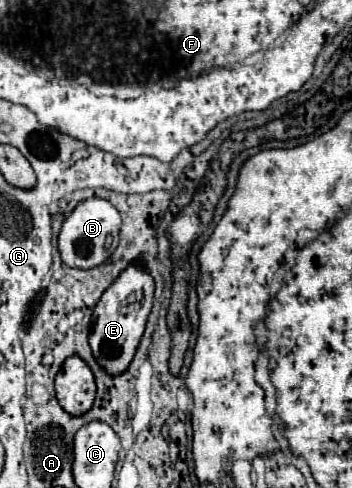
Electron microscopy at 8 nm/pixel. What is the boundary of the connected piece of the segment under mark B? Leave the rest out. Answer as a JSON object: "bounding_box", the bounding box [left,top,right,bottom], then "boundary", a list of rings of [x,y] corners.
{"bounding_box":[58,197,122,269],"boundary":[[[90,197],[90,199],[80,201],[76,209],[62,223],[62,229],[58,235],[58,251],[62,255],[62,261],[78,269],[92,269],[104,263],[118,247],[120,225],[122,225],[120,213],[110,201],[100,199],[100,197]]]}

